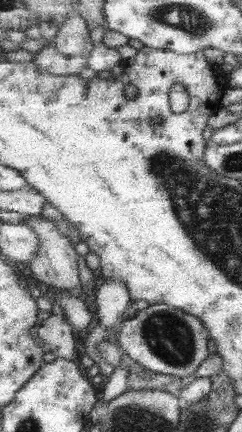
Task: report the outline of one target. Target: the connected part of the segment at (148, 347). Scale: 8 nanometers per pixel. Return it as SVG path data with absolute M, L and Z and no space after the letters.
M165 303L151 305L145 310L138 310L132 318L125 320L123 328L119 333L119 345L125 350L135 363L141 363L143 367L152 370L154 373L175 375L188 382L199 367L205 364L205 361L211 357L211 330L205 326L205 322L193 314L187 314L182 308L175 308Z

